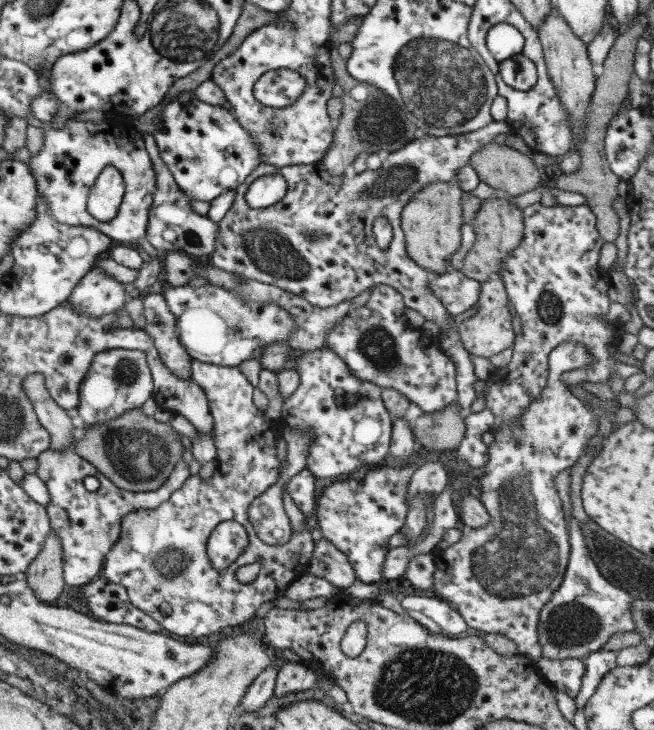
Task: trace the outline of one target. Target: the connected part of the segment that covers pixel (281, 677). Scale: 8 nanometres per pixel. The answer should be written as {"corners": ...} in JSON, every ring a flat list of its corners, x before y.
{"corners":[[283,662,281,670,277,672,277,682,271,698,281,698,285,694,297,694,315,688,315,670,307,664,289,664]]}

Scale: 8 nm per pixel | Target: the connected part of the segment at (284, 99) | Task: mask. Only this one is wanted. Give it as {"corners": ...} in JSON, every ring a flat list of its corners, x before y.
{"corners":[[287,68,269,70,253,84,255,100,259,100,261,106,271,110,291,108,291,104,295,104,305,90,307,90,305,78]]}

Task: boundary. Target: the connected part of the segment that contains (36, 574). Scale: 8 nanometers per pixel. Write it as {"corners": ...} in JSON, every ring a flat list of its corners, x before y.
{"corners":[[49,532,45,538,41,552,33,558,29,568,23,572,27,588,41,602,51,602,65,588,63,582,63,560,59,538,55,532]]}

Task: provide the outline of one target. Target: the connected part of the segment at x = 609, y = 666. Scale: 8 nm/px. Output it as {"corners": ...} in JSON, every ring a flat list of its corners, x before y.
{"corners":[[603,648,599,652,593,652,587,656,587,660,583,660,585,664,585,676,583,676,583,682,581,682,581,690,579,694,573,698,575,702,575,708,577,710,583,710,587,700,593,696,595,688,599,686,601,678,613,670,617,666,617,652,605,652]]}

